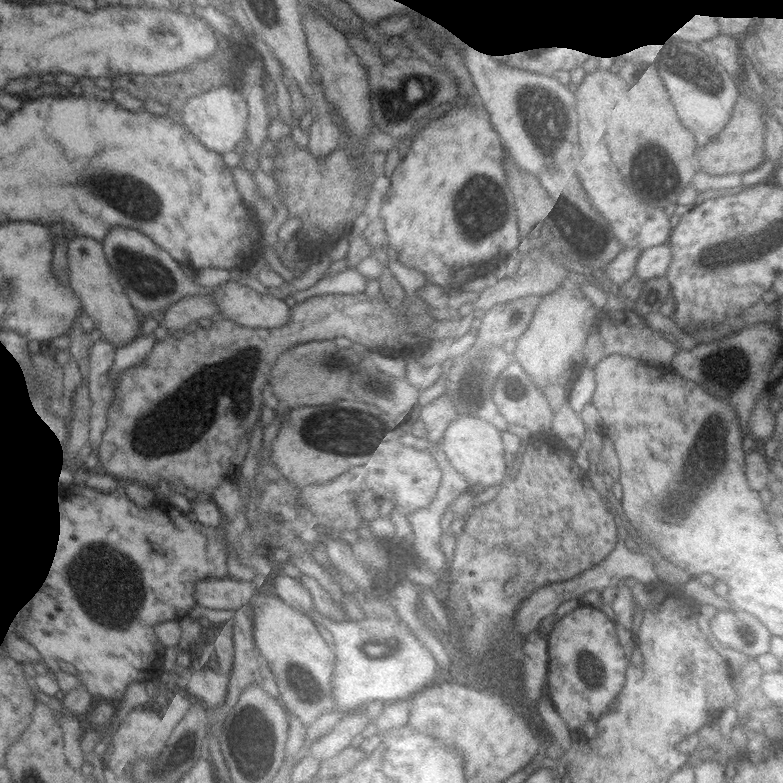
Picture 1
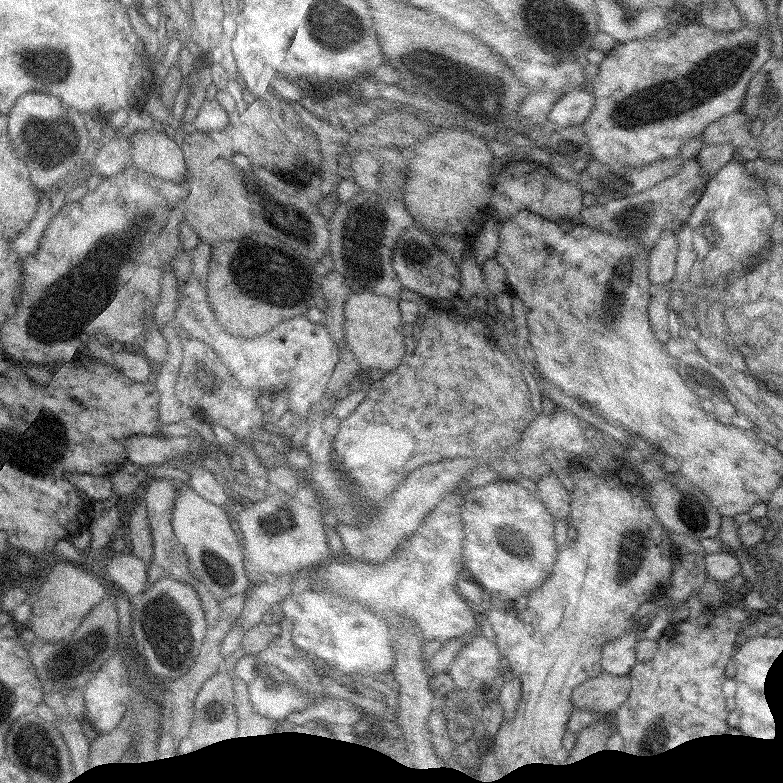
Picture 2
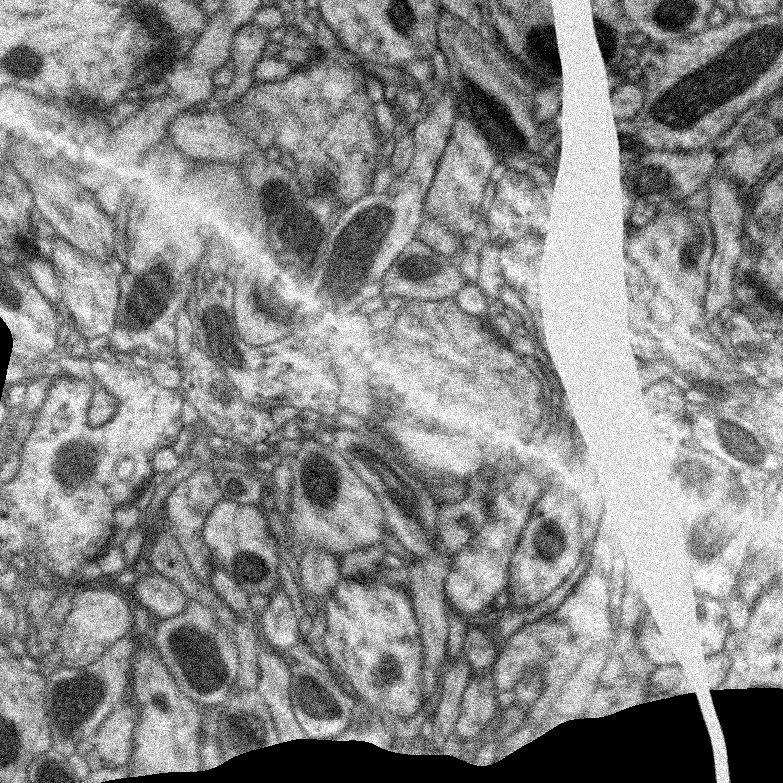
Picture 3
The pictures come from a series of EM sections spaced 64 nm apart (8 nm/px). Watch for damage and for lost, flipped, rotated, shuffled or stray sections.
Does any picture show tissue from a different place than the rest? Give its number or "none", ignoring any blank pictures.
none

